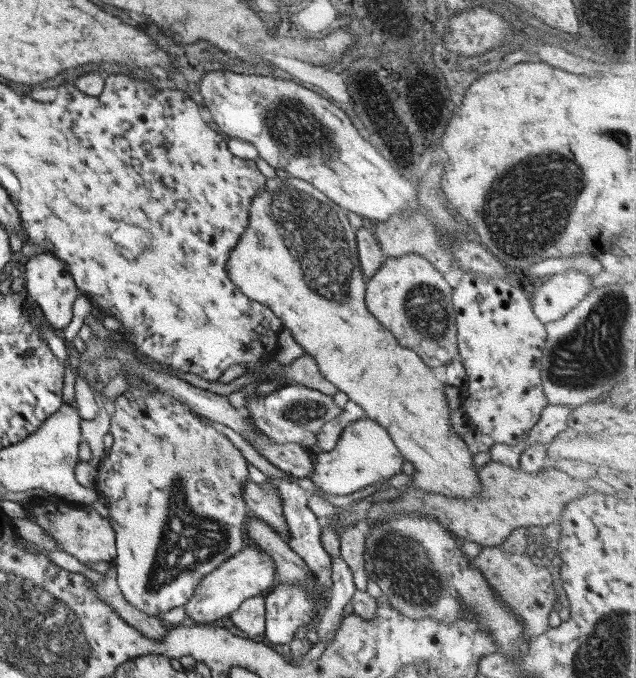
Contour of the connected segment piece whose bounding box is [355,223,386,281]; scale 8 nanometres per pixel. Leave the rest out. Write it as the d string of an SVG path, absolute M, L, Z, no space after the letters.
M367 223L355 231L357 238L358 259L365 280L368 281L374 273L382 267L386 257L382 253L379 242L375 239L371 228L371 223Z

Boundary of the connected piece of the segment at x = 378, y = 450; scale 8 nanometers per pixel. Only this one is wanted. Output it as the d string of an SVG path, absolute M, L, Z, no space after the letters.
M358 419L345 426L332 450L318 455L313 473L308 478L322 492L344 496L344 494L358 492L374 482L388 481L401 472L404 460L405 458L384 427L376 423L374 419Z

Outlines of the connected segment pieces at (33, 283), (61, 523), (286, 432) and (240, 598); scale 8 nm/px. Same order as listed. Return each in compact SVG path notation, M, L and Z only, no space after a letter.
M50 253L38 254L33 258L30 257L22 276L25 277L27 293L40 306L48 325L57 331L66 328L72 320L74 300L81 294L75 285L74 277L69 273L68 264Z
M36 501L36 505L26 503L26 511L28 512L28 520L34 521L41 526L58 544L59 550L64 550L77 558L83 564L92 564L102 560L102 562L114 563L117 548L115 547L115 532L108 518L102 517L93 508L80 510L76 506L70 506L70 512L50 512L46 504L40 504Z
M284 384L270 394L262 394L262 396L250 394L250 400L247 405L243 405L242 410L253 428L267 436L271 442L277 444L294 442L308 450L319 446L318 431L327 422L343 413L343 409L336 404L334 398L313 388L294 384Z
M253 545L244 547L198 583L194 596L185 605L187 622L197 625L222 624L228 616L238 611L244 600L269 593L279 582L276 573L274 561L265 550Z

